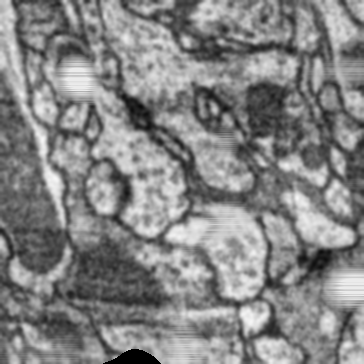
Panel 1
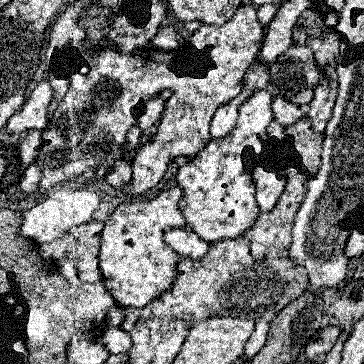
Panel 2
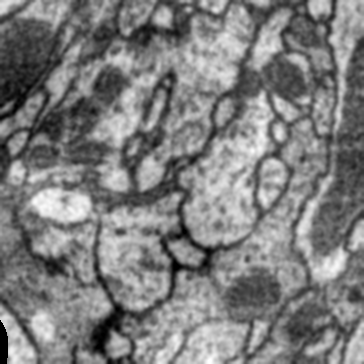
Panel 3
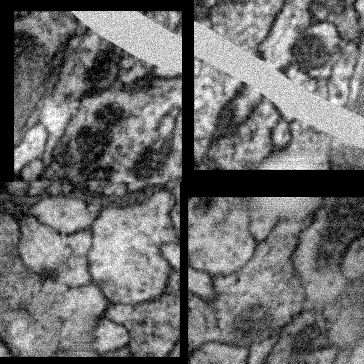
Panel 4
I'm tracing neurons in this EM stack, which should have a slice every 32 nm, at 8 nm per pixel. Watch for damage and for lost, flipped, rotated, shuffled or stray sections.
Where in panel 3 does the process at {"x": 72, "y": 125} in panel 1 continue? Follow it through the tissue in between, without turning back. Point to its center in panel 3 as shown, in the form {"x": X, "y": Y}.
{"x": 286, "y": 111}

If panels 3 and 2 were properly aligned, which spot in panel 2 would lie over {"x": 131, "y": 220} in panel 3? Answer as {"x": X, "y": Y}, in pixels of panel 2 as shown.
{"x": 133, "y": 218}

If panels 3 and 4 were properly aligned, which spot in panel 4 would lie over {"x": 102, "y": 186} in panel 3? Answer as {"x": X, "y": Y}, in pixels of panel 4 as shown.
{"x": 95, "y": 191}

